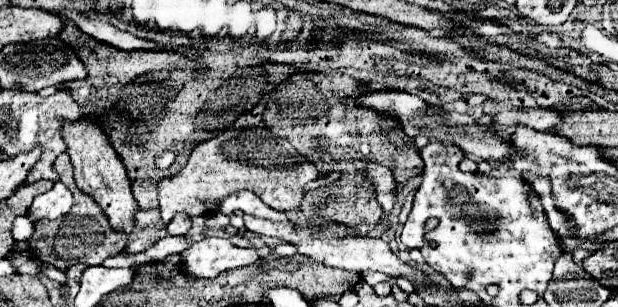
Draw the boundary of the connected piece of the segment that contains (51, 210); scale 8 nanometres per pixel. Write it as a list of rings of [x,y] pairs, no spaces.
[[[54,183],[54,187],[42,195],[38,195],[32,201],[32,207],[28,209],[28,217],[32,221],[38,219],[58,219],[66,215],[72,207],[72,193],[64,183]]]

